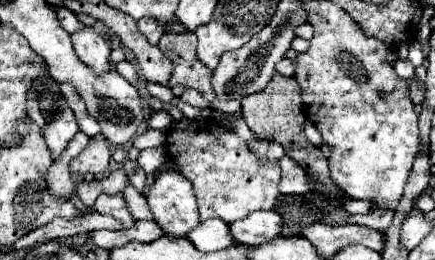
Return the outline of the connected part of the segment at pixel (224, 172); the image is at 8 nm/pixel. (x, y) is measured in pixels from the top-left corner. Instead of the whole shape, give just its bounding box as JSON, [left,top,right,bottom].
[165,118,281,222]

